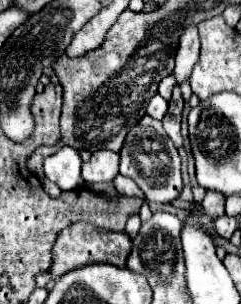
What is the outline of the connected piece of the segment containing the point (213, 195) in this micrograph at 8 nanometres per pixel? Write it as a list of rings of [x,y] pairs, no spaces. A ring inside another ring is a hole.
[[[209,190],[201,202],[201,208],[203,208],[205,216],[209,216],[211,220],[217,220],[219,216],[225,214],[225,196]]]

